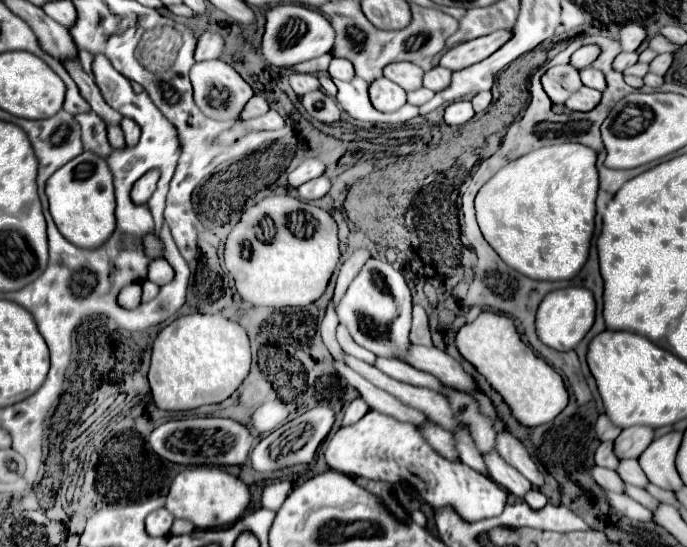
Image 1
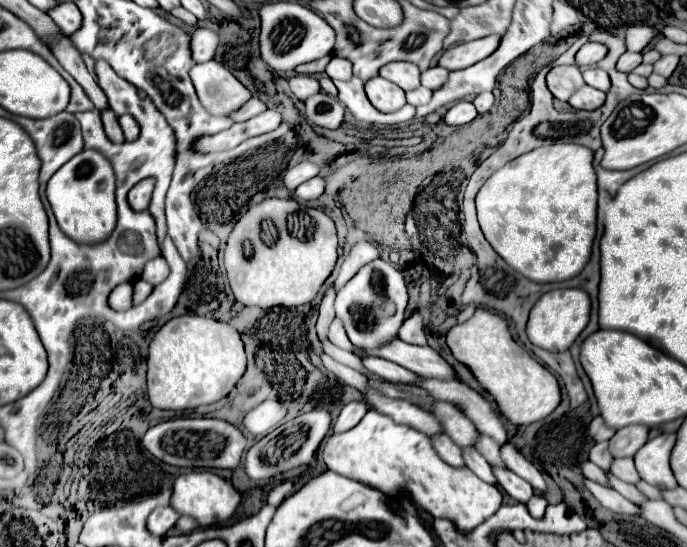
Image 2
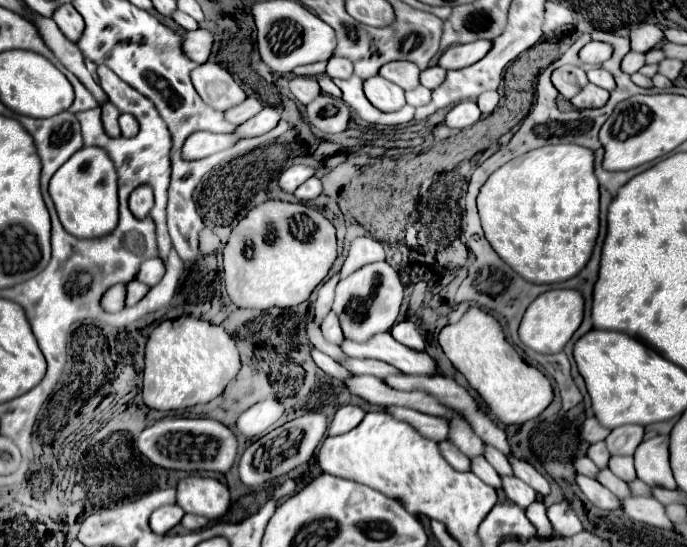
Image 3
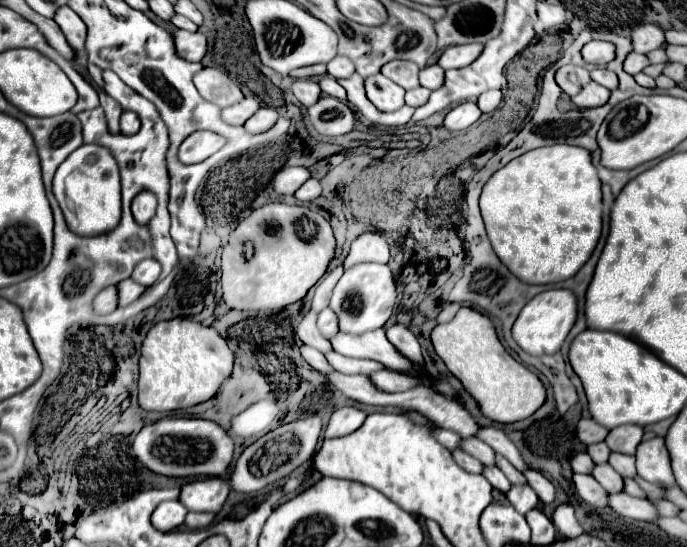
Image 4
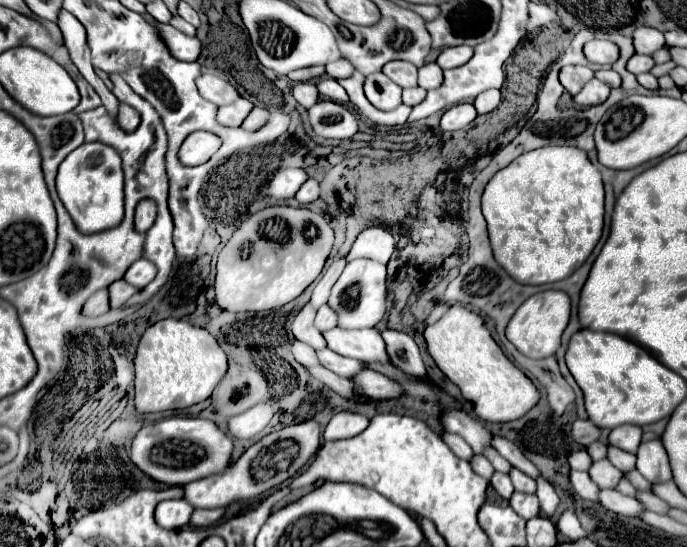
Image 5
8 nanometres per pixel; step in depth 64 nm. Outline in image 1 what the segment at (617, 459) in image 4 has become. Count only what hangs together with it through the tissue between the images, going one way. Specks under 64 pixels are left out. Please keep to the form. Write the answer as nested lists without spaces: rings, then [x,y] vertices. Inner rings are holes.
[[[620,460],[618,474],[622,476],[622,480],[624,480],[626,484],[632,484],[632,486],[646,488],[646,486],[650,484],[650,482],[648,482],[648,476],[644,476],[638,460]]]

